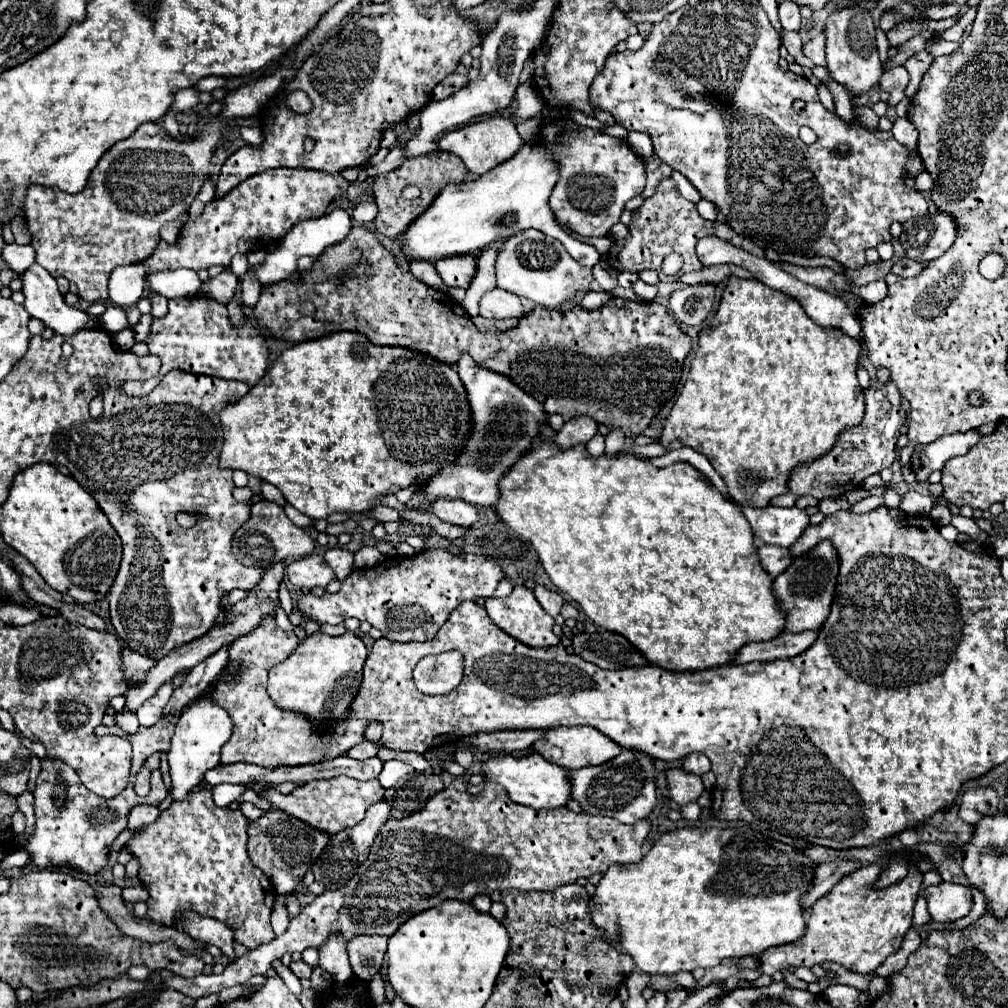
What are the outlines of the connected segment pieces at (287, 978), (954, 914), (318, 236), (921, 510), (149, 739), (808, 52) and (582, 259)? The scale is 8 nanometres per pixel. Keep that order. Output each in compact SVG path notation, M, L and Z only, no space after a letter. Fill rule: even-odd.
M275 960L275 964L271 964L271 968L277 972L277 976L285 982L285 986L293 992L293 994L299 994L303 988L301 988L301 982L299 982L299 978L287 968L287 966L283 966L281 964L281 960Z
M941 882L937 886L929 886L925 890L925 900L933 922L959 920L967 916L973 906L971 888L953 882Z
M337 208L327 216L315 218L315 220L303 220L299 224L295 224L295 228L281 240L281 244L277 246L275 252L267 254L265 264L261 264L257 268L257 278L263 286L267 284L275 284L281 280L287 280L289 276L293 276L297 272L297 258L301 256L311 256L317 258L325 248L329 248L331 244L339 244L341 240L345 240L345 236L351 230L351 218L347 216L347 210Z
M909 491L901 496L899 511L908 516L929 516L935 501L944 501L943 495L922 495L915 491Z
M161 718L155 726L151 728L139 728L135 734L127 734L119 728L119 726L106 727L99 725L97 729L100 735L104 736L109 734L118 735L126 738L133 746L133 758L139 758L139 768L143 766L145 758L151 756L153 752L167 752L169 748L169 742L171 742L171 736L173 736L173 724L167 722L165 718Z
M817 34L803 44L803 54L813 60L815 66L825 66L825 34Z
M565 232L565 236L563 236L561 240L563 240L563 246L567 248L567 252L569 252L579 264L583 264L583 266L587 266L587 268L593 268L593 266L599 262L601 256L599 256L599 252L597 252L593 246L575 240L575 238L569 236L567 232Z

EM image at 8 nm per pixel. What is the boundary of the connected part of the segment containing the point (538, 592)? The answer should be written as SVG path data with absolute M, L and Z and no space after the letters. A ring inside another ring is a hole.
M535 586L535 598L539 600L539 604L555 618L559 612L561 612L561 606L565 604L565 598L559 594L559 592L553 592L553 590L547 590L543 586Z

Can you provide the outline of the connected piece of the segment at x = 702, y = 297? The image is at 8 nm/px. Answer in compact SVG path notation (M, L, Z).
M695 284L673 292L669 304L677 322L687 326L701 326L713 308L713 298L713 284Z

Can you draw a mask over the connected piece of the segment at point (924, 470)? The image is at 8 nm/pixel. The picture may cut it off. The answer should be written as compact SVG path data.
M971 430L965 434L946 435L931 444L917 446L911 458L911 470L915 472L917 480L927 480L929 474L941 470L947 460L959 454L967 454L971 446L979 442L979 438L981 434L977 430Z

